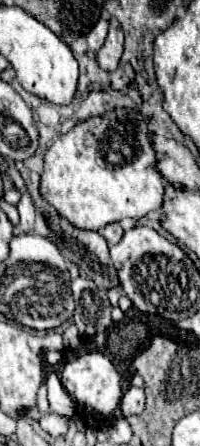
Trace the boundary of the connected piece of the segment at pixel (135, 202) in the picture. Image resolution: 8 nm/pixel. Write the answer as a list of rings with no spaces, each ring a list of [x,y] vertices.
[[[111,109],[101,117],[91,117],[75,125],[73,131],[59,135],[45,151],[45,171],[41,175],[41,193],[71,225],[79,229],[101,229],[121,219],[141,219],[151,211],[161,209],[165,195],[165,179],[155,169],[157,151],[147,117],[137,109]]]

